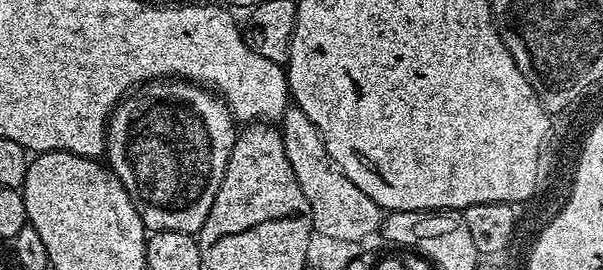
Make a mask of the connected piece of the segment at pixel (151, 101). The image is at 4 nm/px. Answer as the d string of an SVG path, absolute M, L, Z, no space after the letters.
M162 78L138 84L117 103L105 131L105 156L108 167L123 182L139 218L150 233L200 233L215 202L227 158L237 141L239 128L225 101L216 92L184 78Z

